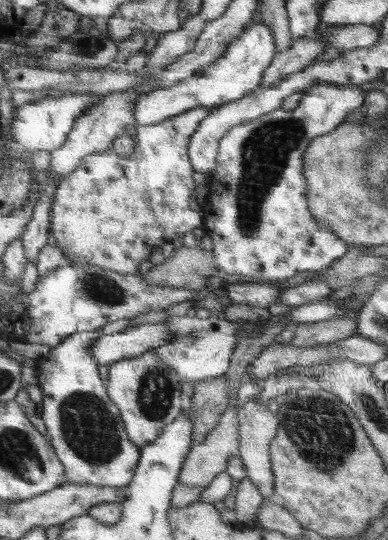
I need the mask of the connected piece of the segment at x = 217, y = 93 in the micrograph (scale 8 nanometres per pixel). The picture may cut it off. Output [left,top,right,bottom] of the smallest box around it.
[133,17,277,126]

